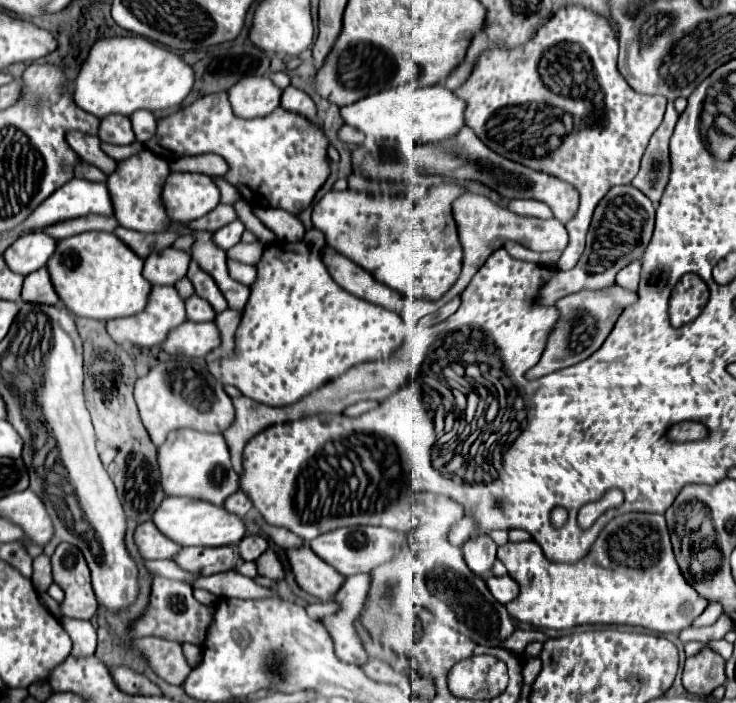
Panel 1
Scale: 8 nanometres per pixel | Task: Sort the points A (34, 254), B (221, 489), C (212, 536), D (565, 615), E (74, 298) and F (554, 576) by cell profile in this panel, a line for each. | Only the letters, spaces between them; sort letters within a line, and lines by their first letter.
A
B
C
D F
E

